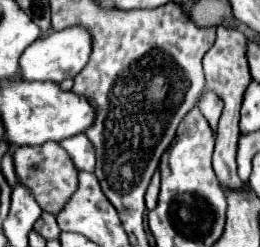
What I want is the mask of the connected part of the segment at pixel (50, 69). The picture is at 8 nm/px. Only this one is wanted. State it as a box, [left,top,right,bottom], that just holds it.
[20,26,92,84]

